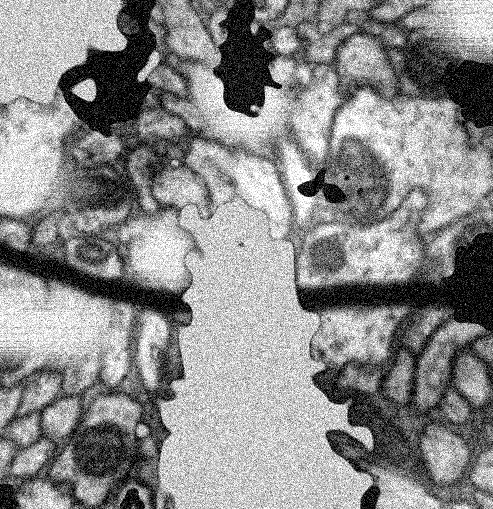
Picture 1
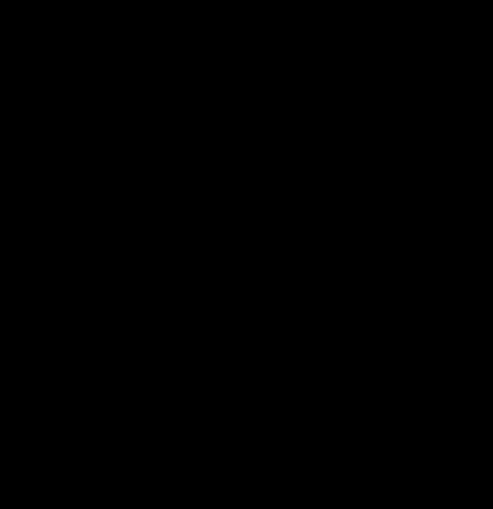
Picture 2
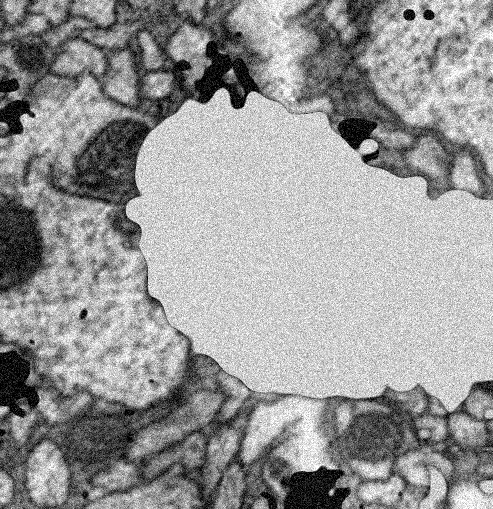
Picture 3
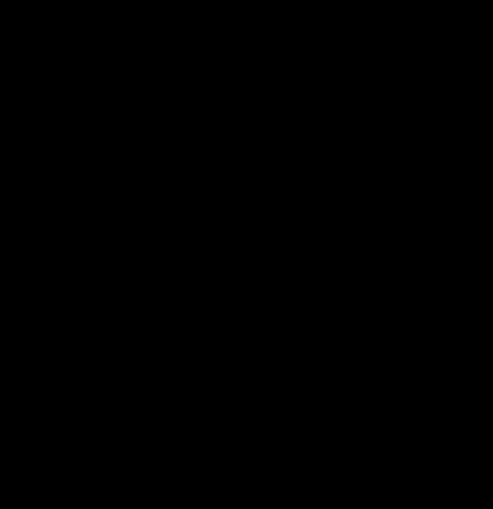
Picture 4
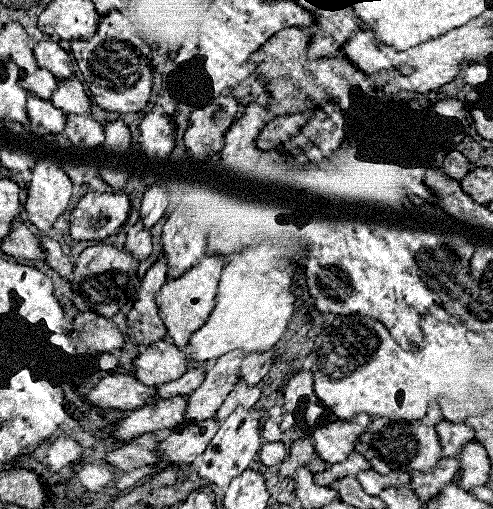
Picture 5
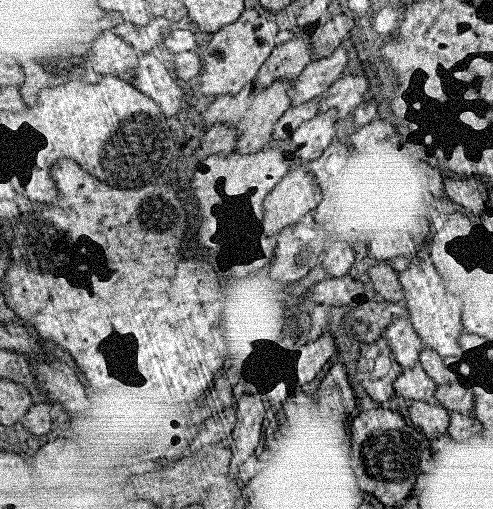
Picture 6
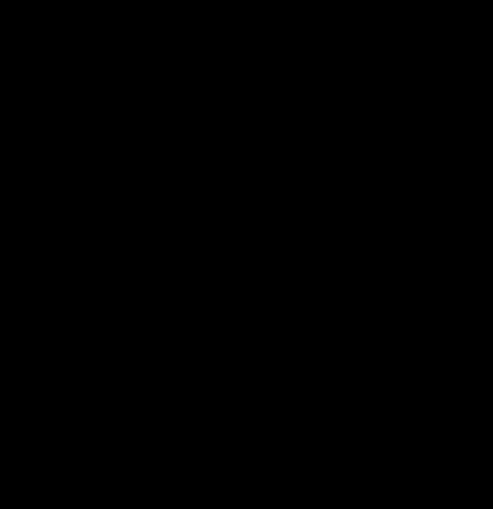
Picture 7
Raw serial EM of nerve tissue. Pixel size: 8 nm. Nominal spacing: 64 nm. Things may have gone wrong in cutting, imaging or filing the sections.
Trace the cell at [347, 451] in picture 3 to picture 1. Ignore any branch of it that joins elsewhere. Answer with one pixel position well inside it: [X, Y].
[101, 450]

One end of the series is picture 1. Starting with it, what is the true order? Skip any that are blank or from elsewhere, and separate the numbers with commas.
1, 5, 6, 3

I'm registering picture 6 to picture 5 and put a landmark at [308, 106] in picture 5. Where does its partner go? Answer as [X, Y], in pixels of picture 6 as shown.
[201, 454]

